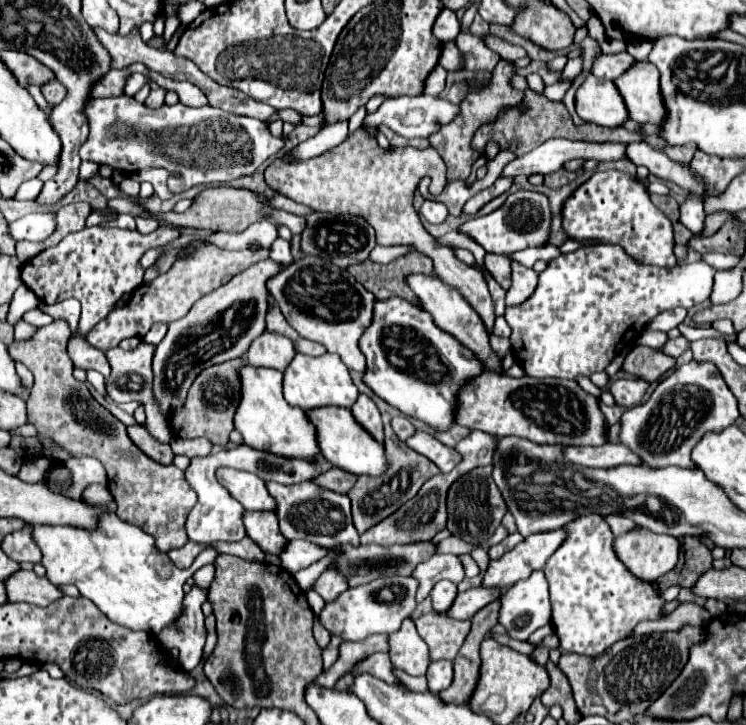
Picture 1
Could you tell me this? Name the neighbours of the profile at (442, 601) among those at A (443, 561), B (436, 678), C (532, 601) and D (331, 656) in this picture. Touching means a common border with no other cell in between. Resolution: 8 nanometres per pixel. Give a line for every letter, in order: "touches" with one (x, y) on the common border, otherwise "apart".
A: touches (438, 581)
B: apart
C: apart
D: apart

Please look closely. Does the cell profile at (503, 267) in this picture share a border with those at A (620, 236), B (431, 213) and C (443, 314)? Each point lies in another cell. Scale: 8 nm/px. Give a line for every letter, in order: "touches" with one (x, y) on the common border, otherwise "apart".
A: apart
B: apart
C: apart

